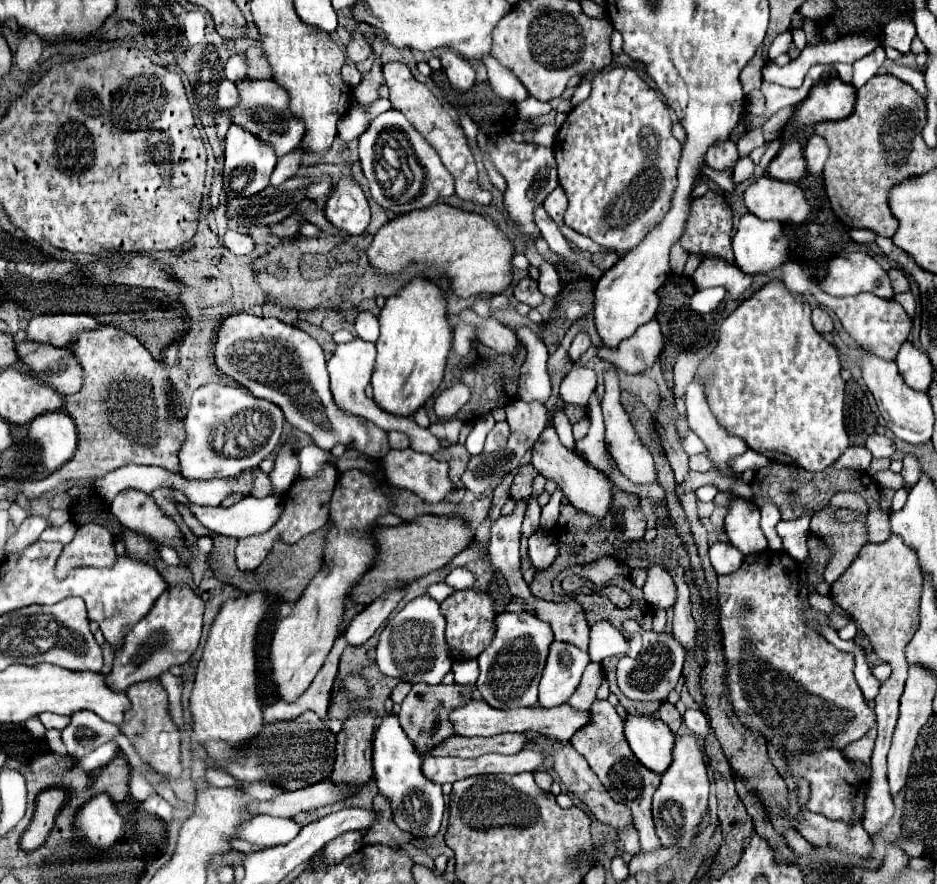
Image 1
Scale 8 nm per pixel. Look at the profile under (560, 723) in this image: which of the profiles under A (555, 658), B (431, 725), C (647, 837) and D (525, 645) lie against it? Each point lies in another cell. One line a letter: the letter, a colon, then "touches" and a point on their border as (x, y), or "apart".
A: touches (550, 707)
B: touches (451, 714)
C: touches (580, 727)
D: touches (508, 708)

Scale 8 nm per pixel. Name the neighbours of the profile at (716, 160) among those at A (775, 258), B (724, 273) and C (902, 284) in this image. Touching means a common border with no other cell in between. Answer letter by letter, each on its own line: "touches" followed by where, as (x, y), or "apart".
A: apart
B: apart
C: apart

